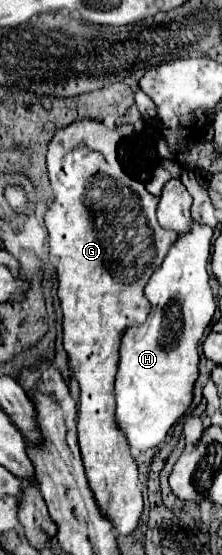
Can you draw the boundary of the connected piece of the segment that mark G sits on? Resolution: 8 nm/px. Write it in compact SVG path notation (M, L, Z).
M80 120L60 130L48 146L48 178L54 192L52 204L48 204L44 214L44 224L48 230L50 256L60 262L56 266L58 278L58 298L62 308L62 330L64 330L64 350L68 352L70 376L80 386L80 408L78 408L78 442L82 450L82 460L90 488L102 514L116 524L120 534L130 534L142 516L142 490L138 486L138 468L130 456L130 448L122 430L116 422L116 400L114 400L114 378L118 366L118 348L124 332L136 324L142 324L150 312L150 302L144 298L146 280L154 274L154 268L162 264L170 244L178 240L176 232L162 230L156 220L158 198L152 196L144 186L120 186L120 192L132 192L134 200L86 200L86 186L98 186L102 176L112 178L112 162L108 162L110 152L116 150L122 136L130 136L134 128L114 126L106 128L96 120Z

